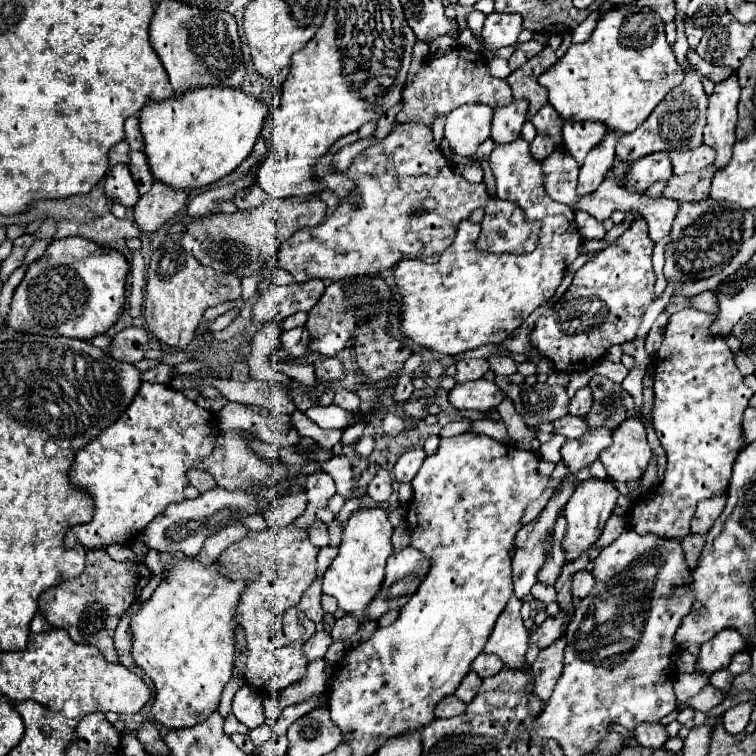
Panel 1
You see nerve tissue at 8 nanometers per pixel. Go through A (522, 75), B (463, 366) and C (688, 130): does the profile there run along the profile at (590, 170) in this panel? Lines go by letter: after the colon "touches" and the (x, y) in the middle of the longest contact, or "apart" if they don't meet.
A: apart
B: apart
C: touches (615, 148)

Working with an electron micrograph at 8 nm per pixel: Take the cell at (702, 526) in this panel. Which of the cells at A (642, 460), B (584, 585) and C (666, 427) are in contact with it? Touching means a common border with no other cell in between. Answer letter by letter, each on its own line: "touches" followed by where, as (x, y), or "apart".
A: apart
B: apart
C: touches (698, 504)

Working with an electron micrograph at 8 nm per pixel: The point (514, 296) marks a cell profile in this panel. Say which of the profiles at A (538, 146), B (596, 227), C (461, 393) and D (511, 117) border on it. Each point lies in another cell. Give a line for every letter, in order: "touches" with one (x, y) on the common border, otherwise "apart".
A: touches (531, 155)
B: touches (577, 226)
C: apart
D: touches (507, 142)

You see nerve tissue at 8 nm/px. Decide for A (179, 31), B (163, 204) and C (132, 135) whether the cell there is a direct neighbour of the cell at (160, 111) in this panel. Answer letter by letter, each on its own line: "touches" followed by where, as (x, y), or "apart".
A: touches (206, 86)
B: touches (172, 188)
C: touches (140, 132)

